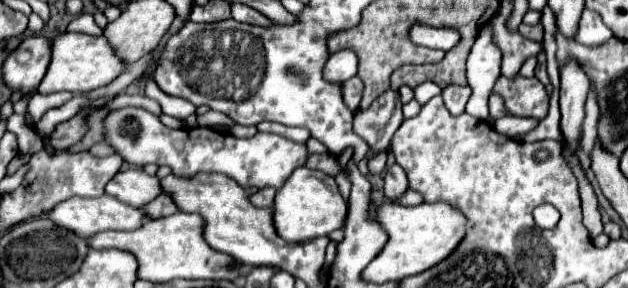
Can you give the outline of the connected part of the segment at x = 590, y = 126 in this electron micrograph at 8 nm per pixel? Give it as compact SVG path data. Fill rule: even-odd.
M596 92L588 94L586 100L586 120L584 120L584 134L582 134L582 150L586 156L590 156L594 138L596 138L596 122L598 122L598 102L596 102Z

